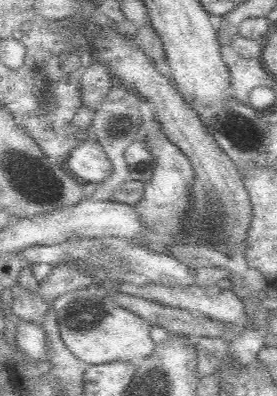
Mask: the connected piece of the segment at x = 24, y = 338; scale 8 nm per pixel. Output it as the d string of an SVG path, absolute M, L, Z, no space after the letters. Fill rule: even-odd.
M18 321L18 333L16 333L18 349L28 355L30 359L48 361L48 341L46 341L46 329L40 323L32 321Z

